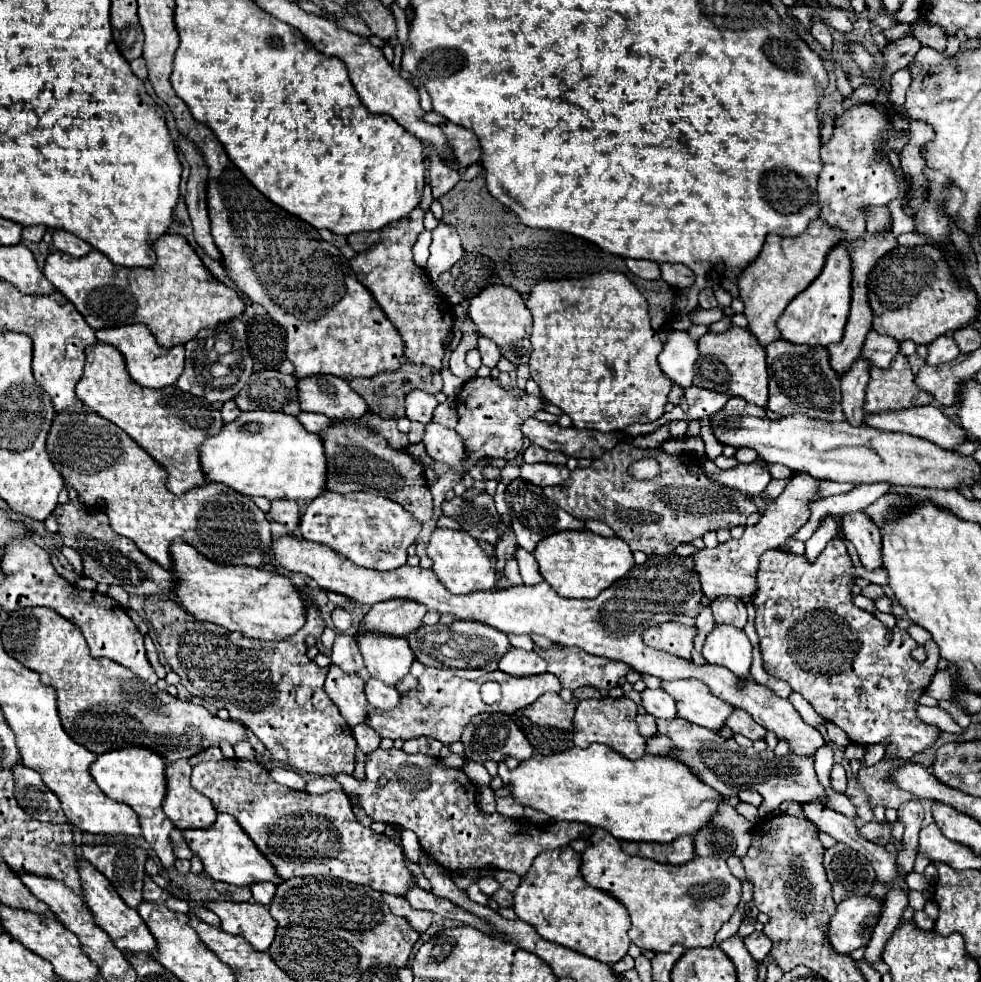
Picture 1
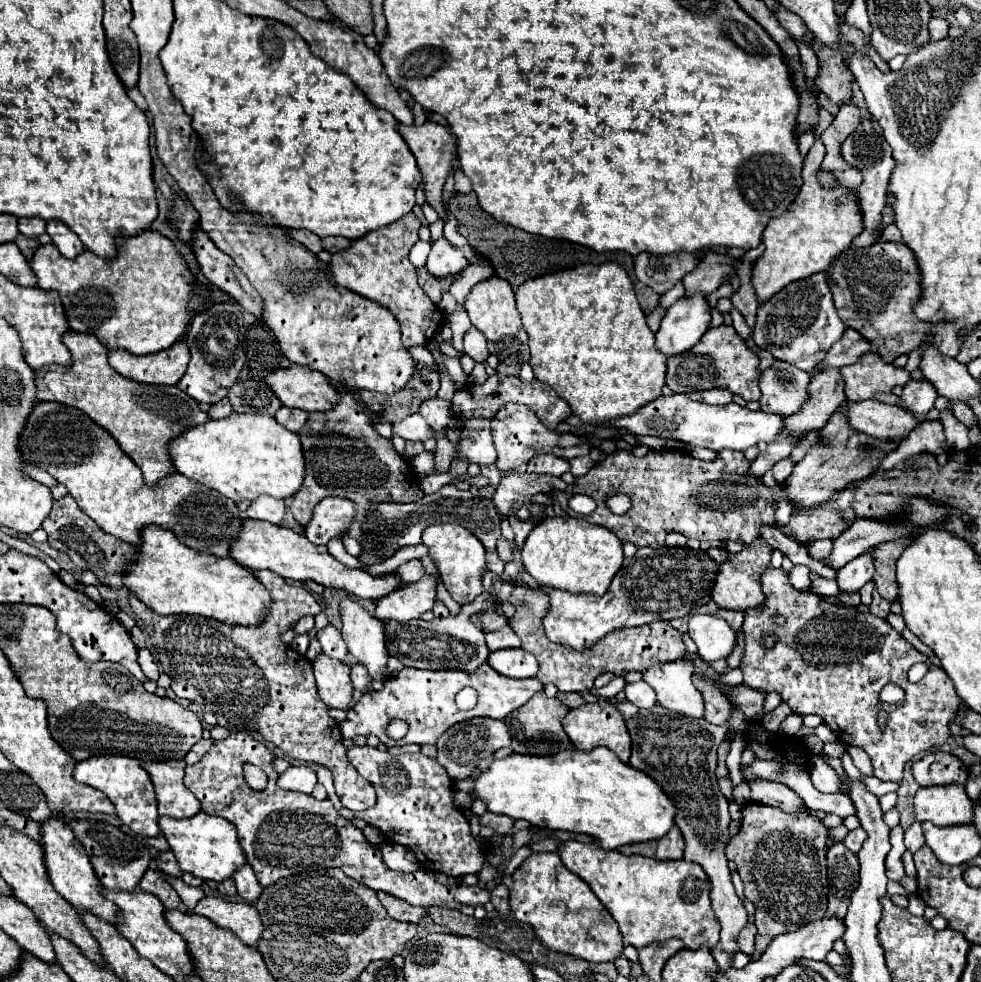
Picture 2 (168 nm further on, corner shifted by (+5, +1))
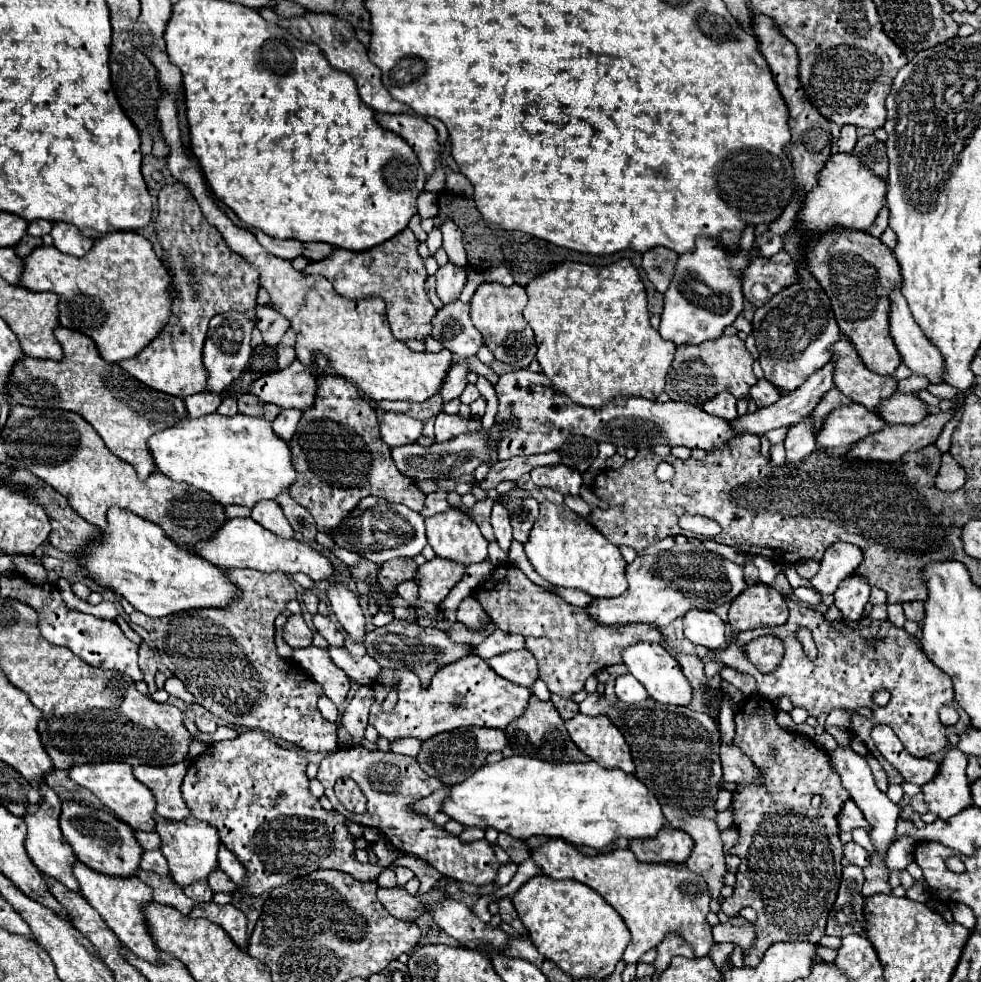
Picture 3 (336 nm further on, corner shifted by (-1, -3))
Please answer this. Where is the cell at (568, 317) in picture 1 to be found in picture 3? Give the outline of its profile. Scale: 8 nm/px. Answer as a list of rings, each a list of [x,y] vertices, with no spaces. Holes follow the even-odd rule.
[[[629,259],[607,266],[565,261],[545,275],[529,281],[525,291],[529,295],[529,303],[523,317],[535,331],[539,347],[537,361],[557,391],[591,409],[601,409],[605,403],[619,397],[645,397],[655,401],[655,397],[663,393],[675,345],[661,339],[661,335],[649,325],[645,287]]]

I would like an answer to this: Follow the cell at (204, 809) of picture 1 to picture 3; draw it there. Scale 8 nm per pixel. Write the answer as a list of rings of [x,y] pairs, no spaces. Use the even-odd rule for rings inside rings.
[[[177,763],[169,767],[149,767],[141,765],[133,769],[135,777],[145,783],[155,799],[157,799],[157,815],[169,821],[185,821],[189,819],[191,811],[185,805],[185,799],[181,797],[181,781],[187,773],[187,763]]]

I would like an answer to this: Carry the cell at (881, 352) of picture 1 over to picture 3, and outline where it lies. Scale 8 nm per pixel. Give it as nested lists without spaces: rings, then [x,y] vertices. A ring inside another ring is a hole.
[[[829,361],[827,365],[823,365],[817,373],[809,375],[805,385],[797,387],[793,393],[789,395],[783,395],[775,405],[769,405],[769,407],[763,407],[763,409],[757,409],[755,413],[747,413],[743,417],[737,417],[733,421],[733,427],[737,433],[755,433],[755,435],[763,435],[775,427],[789,427],[789,425],[795,425],[797,421],[801,421],[801,417],[807,417],[815,407],[817,403],[821,401],[821,397],[833,389],[833,361]]]

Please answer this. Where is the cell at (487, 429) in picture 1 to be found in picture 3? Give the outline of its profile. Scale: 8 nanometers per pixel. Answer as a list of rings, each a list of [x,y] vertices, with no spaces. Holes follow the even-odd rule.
[[[529,369],[511,371],[499,377],[495,383],[495,391],[499,397],[497,421],[505,421],[509,417],[517,419],[519,431],[505,431],[507,437],[501,439],[499,459],[509,459],[513,455],[531,455],[531,453],[547,453],[559,449],[567,435],[585,435],[595,441],[607,441],[615,447],[635,447],[645,449],[657,443],[661,445],[685,445],[689,449],[721,449],[727,445],[733,435],[733,423],[723,417],[711,417],[701,407],[677,401],[649,401],[643,397],[619,399],[615,403],[603,405],[601,409],[589,409],[573,403],[563,393],[553,391],[549,379],[543,373],[531,373]]]

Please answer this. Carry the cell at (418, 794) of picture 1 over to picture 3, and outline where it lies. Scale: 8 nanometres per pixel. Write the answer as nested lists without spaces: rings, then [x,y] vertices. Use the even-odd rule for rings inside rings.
[[[347,747],[339,749],[333,755],[327,755],[321,765],[317,779],[325,787],[325,795],[333,803],[333,809],[339,813],[345,813],[347,819],[359,823],[359,825],[369,825],[377,827],[387,841],[393,843],[393,847],[401,853],[415,855],[429,863],[433,869],[437,869],[441,875],[463,881],[463,883],[473,883],[473,885],[487,885],[495,881],[495,873],[499,869],[499,861],[495,859],[495,853],[489,845],[489,841],[471,841],[463,843],[459,835],[451,835],[443,827],[437,827],[429,817],[423,813],[417,813],[411,809],[413,803],[419,799],[431,795],[435,789],[439,789],[443,783],[437,781],[435,777],[429,777],[421,765],[417,765],[415,757],[409,755],[397,755],[393,751],[367,751],[365,747]],[[337,777],[351,777],[357,781],[367,797],[367,813],[355,815],[345,811],[345,807],[339,803],[339,799],[333,795],[333,785]]]

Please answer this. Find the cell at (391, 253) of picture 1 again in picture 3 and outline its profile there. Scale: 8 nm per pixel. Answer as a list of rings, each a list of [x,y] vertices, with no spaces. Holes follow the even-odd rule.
[[[407,227],[389,241],[375,245],[373,249],[367,251],[337,249],[323,261],[313,261],[303,271],[327,277],[333,283],[335,291],[345,297],[351,299],[381,297],[387,303],[387,317],[393,335],[399,341],[409,341],[409,339],[425,341],[425,337],[431,335],[431,323],[437,309],[431,305],[425,291],[427,271],[421,255],[417,253],[417,247],[419,241],[413,235],[413,231]]]

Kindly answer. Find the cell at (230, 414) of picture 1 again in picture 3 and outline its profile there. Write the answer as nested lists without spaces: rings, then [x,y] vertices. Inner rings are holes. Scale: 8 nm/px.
[[[225,397],[217,409],[219,415],[237,415],[237,399],[235,397]]]

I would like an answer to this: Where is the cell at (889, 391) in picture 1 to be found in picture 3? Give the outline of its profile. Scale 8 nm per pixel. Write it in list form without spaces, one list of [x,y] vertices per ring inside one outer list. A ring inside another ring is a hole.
[[[841,337],[841,341],[831,347],[831,351],[835,359],[835,387],[843,391],[851,401],[861,403],[873,411],[881,399],[893,395],[899,389],[895,377],[875,375],[869,371],[847,337]]]

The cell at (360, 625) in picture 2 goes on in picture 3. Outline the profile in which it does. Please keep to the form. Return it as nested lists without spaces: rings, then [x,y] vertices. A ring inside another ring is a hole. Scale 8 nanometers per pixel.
[[[331,585],[329,591],[329,603],[331,609],[337,617],[337,621],[343,625],[343,629],[347,631],[347,635],[353,641],[363,641],[365,637],[365,615],[361,611],[361,605],[357,601],[357,597],[343,585]]]

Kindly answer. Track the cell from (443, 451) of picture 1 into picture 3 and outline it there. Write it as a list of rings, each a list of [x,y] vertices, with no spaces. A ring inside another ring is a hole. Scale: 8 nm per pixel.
[[[385,413],[379,421],[381,439],[393,449],[405,443],[415,443],[423,435],[423,421],[417,421],[405,413]]]

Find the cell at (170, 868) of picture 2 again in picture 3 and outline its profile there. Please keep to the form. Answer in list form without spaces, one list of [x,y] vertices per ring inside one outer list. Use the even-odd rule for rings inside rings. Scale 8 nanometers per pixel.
[[[159,849],[157,851],[145,851],[143,861],[141,861],[141,869],[169,875],[169,863],[163,859],[163,853]]]

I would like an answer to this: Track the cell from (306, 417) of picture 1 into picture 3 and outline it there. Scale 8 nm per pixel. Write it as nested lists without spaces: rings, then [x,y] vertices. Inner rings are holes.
[[[283,409],[279,413],[279,417],[273,421],[273,431],[285,439],[291,441],[293,433],[297,431],[297,421],[301,419],[301,411],[299,409]]]

